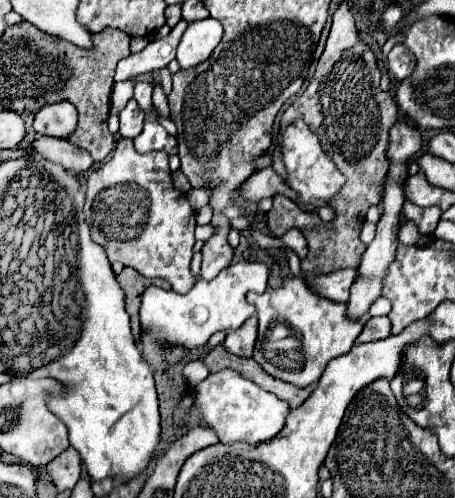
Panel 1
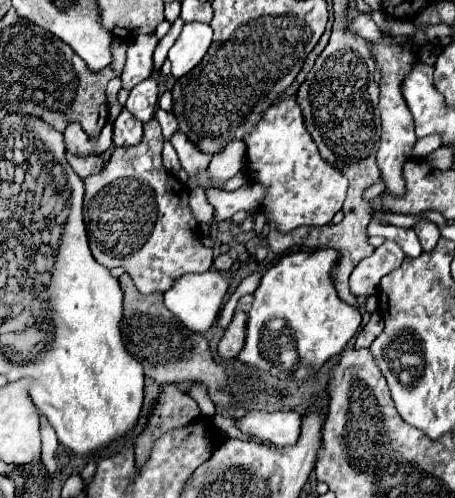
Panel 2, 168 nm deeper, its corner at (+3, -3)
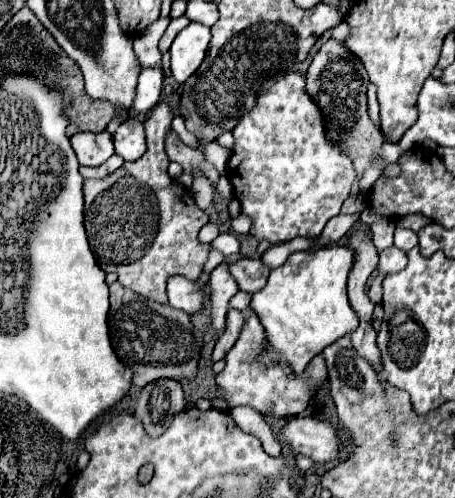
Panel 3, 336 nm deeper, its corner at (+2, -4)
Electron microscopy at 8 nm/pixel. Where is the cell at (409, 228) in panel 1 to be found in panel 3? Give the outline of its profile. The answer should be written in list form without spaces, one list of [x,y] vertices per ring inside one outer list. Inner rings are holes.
[[[391,246],[387,250],[383,250],[379,254],[379,264],[377,264],[377,272],[383,274],[383,276],[389,276],[389,274],[397,274],[405,268],[407,264],[407,256],[403,250]]]

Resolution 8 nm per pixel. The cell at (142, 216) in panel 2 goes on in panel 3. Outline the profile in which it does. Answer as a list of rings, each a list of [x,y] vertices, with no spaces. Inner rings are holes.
[[[165,102],[157,104],[145,122],[147,152],[135,162],[125,162],[117,172],[101,180],[85,180],[85,186],[83,186],[85,230],[99,266],[105,272],[115,272],[119,276],[119,282],[125,288],[161,304],[168,304],[167,294],[165,294],[167,280],[175,274],[197,280],[203,272],[203,264],[207,262],[207,256],[211,250],[197,240],[199,230],[209,222],[209,216],[195,204],[193,194],[167,174],[169,158],[165,154],[163,140],[165,140],[165,132],[171,128],[171,120],[173,120],[171,108]]]

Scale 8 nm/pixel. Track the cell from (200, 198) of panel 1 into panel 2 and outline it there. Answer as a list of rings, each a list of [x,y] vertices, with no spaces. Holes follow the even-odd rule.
[[[230,141],[222,151],[218,151],[210,165],[210,177],[214,181],[226,181],[234,177],[244,167],[244,143],[242,141]]]

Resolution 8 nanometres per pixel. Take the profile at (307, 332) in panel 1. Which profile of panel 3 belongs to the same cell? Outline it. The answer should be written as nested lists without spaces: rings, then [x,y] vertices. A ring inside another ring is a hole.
[[[333,244],[295,252],[283,266],[271,270],[267,286],[255,292],[251,300],[251,310],[265,328],[267,342],[259,354],[265,366],[285,362],[291,370],[303,372],[313,356],[357,328],[357,312],[353,312],[347,300],[347,274],[351,262],[353,252],[345,244]]]

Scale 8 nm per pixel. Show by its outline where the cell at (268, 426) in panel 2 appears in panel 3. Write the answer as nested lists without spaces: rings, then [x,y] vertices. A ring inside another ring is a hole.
[[[295,416],[275,430],[279,442],[287,444],[293,454],[309,456],[315,462],[333,460],[343,444],[329,422],[307,416]]]

